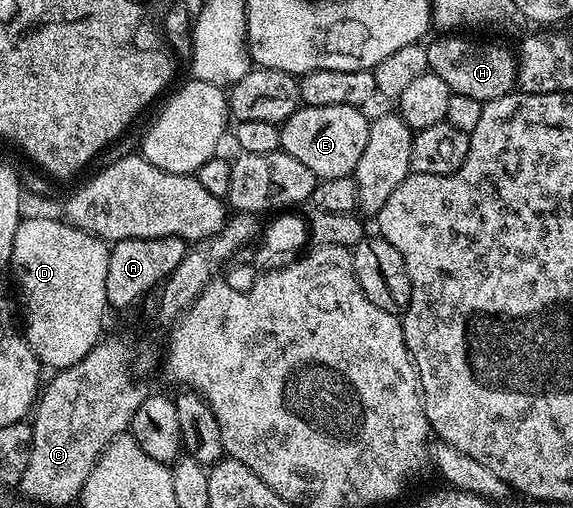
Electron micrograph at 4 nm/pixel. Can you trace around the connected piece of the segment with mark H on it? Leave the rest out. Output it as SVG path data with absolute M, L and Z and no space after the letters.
M440 34L433 44L427 45L428 71L438 74L450 90L478 98L481 102L502 98L516 88L516 61L513 53L496 44L479 44L464 34Z

